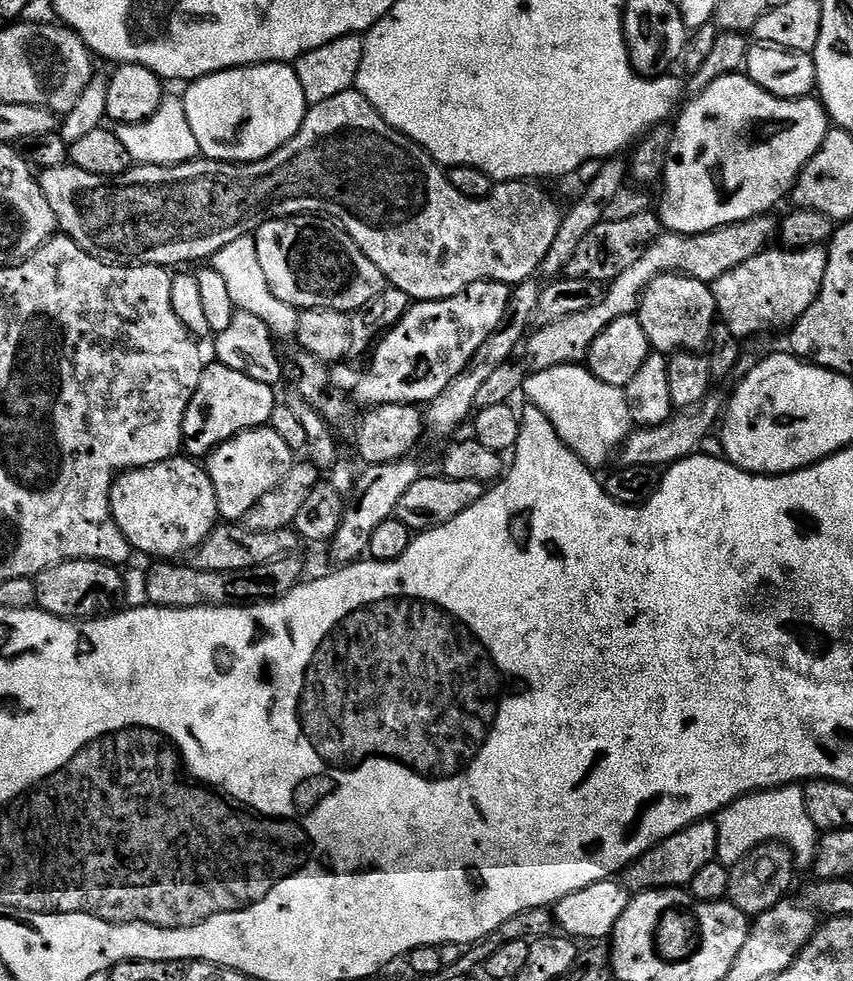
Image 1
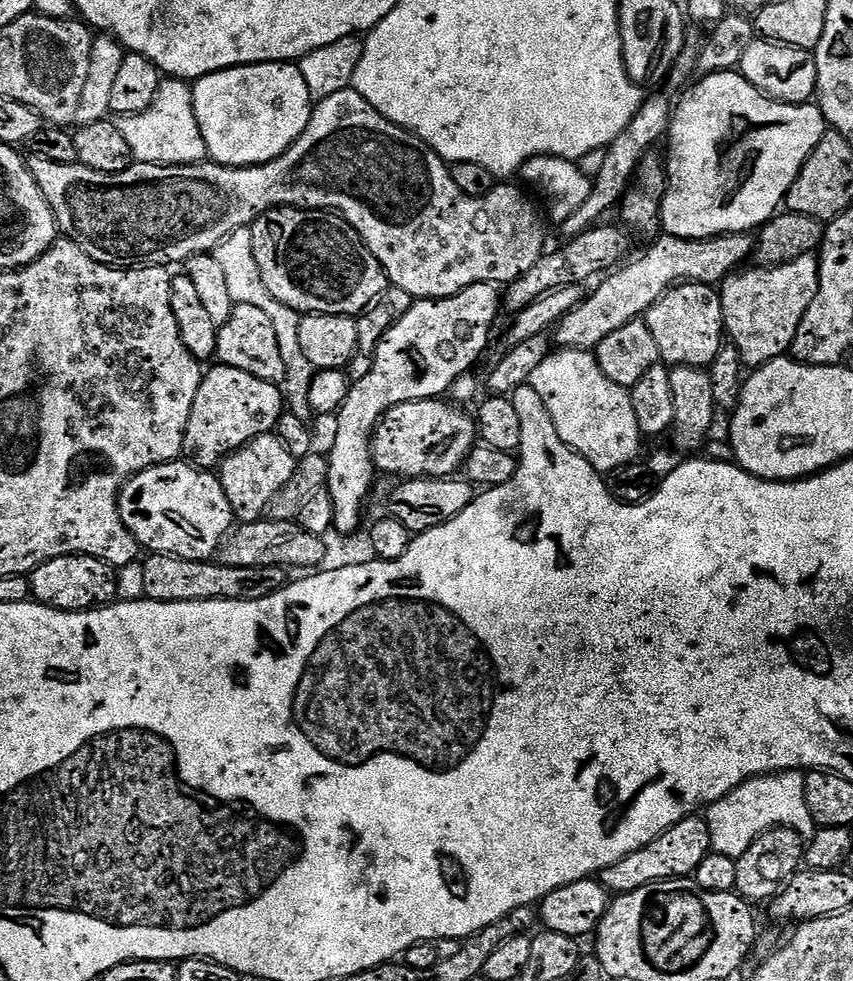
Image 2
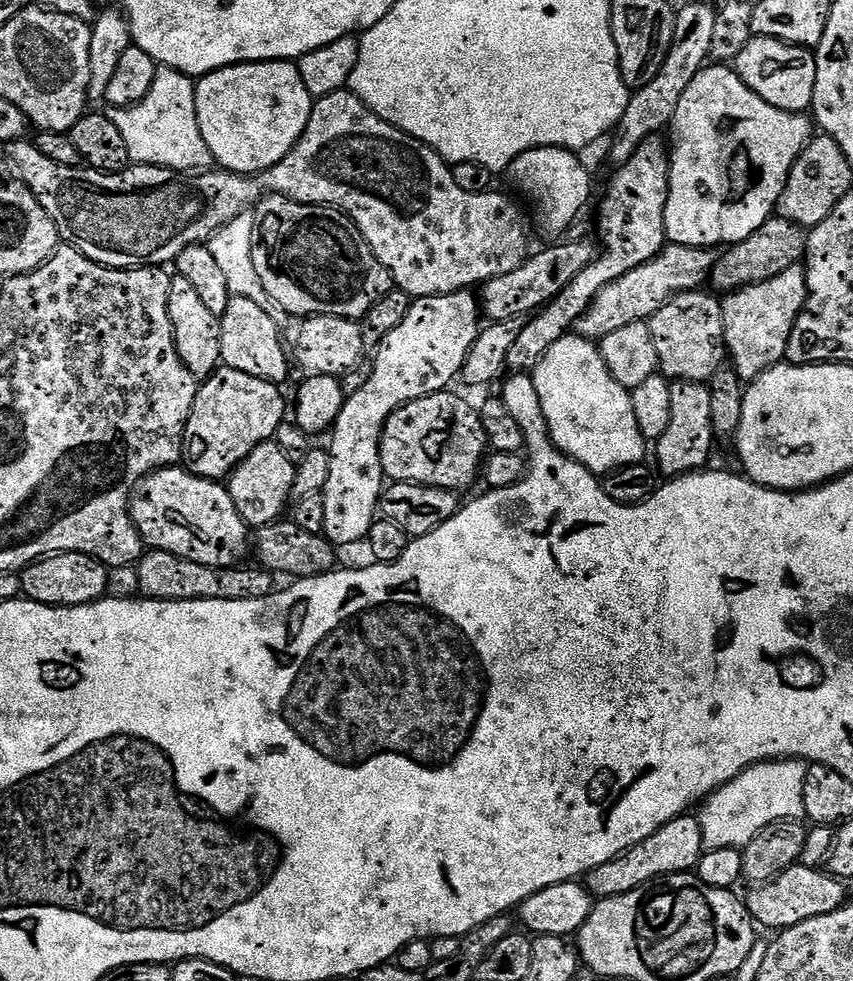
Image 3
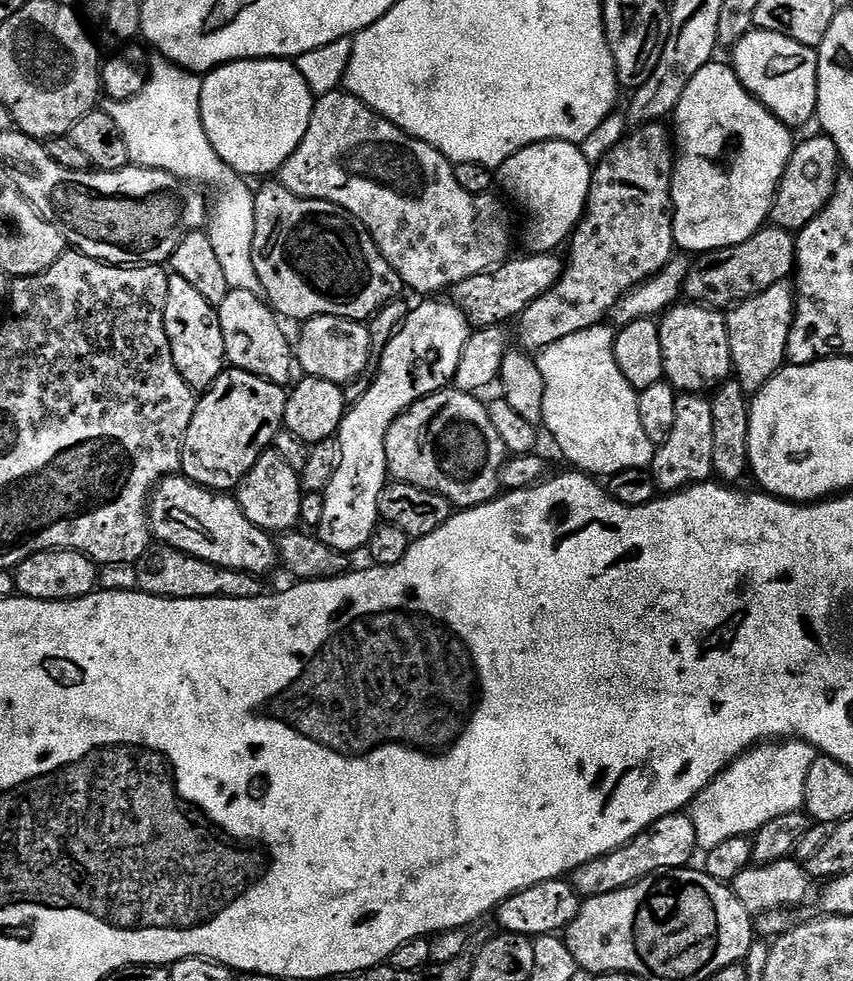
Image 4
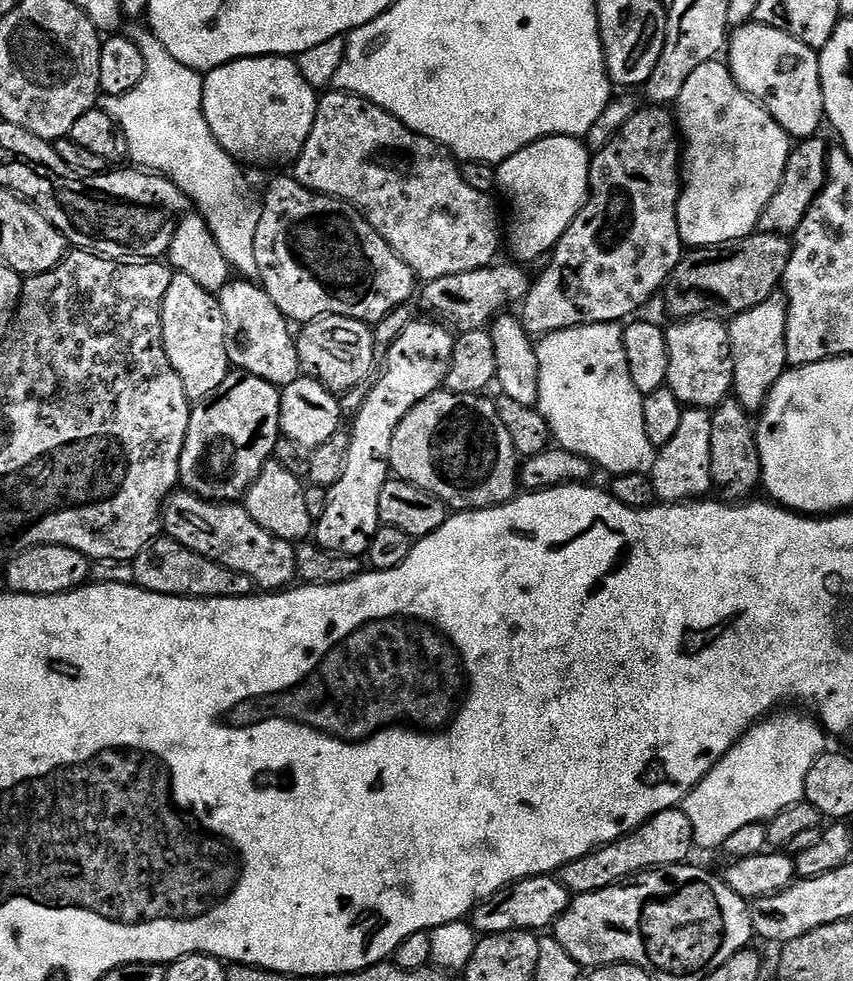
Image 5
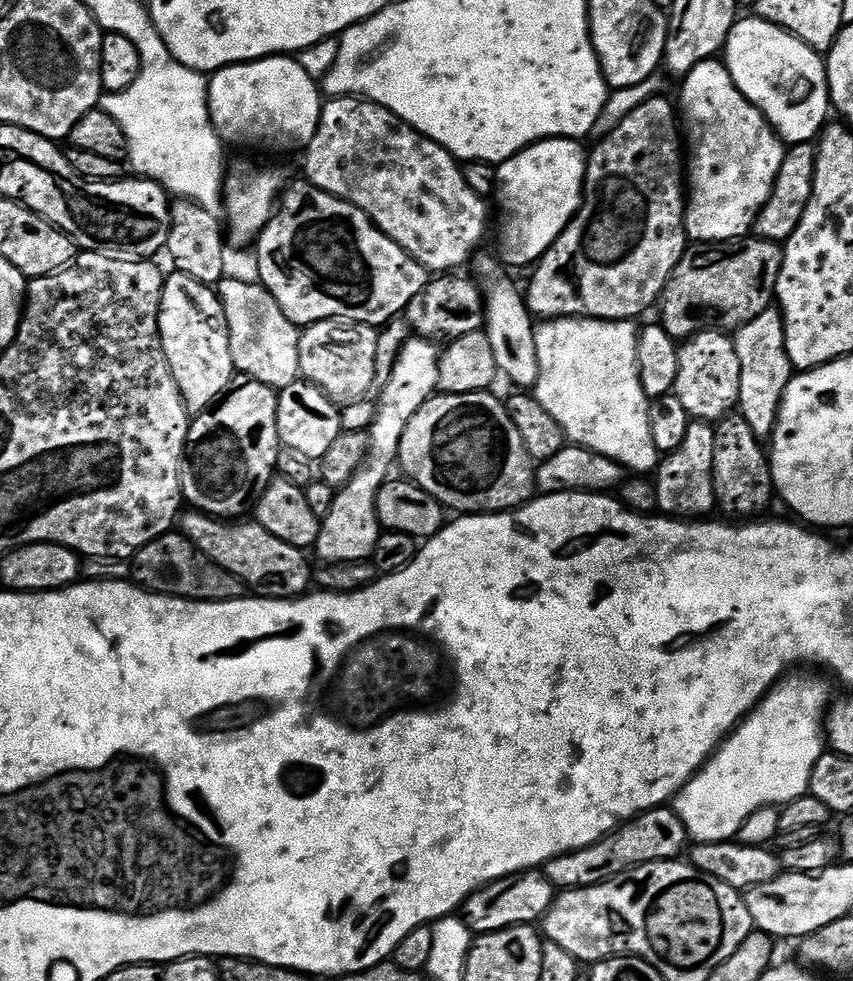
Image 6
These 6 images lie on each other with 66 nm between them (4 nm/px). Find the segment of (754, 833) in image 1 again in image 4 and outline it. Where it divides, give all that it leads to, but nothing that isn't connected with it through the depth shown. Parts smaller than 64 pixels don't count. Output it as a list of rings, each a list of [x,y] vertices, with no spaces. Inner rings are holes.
[[[788,738],[783,742],[761,742],[756,747],[743,752],[734,763],[718,773],[696,795],[696,799],[690,805],[697,849],[707,850],[714,846],[722,846],[722,842],[730,838],[751,837],[759,828],[766,826],[766,822],[779,818],[781,814],[801,811],[806,794],[806,774],[810,774],[810,766],[816,761],[817,755],[812,745],[807,744],[805,740],[795,738]]]

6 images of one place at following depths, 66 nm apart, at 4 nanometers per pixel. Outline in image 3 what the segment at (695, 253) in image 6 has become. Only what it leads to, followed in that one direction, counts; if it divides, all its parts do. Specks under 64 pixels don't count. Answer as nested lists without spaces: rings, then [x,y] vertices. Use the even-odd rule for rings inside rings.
[[[778,214],[773,215],[761,228],[754,230],[750,238],[725,247],[717,255],[710,277],[711,287],[717,293],[727,294],[746,286],[754,286],[758,282],[766,282],[770,278],[778,278],[782,270],[790,270],[790,266],[801,263],[807,250],[808,232]]]

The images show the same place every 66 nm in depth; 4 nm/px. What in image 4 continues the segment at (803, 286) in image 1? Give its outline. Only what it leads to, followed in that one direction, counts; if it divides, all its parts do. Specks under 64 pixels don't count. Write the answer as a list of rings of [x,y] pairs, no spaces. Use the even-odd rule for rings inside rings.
[[[788,280],[770,286],[770,290],[762,290],[762,294],[754,298],[743,300],[727,313],[734,378],[744,392],[755,394],[762,390],[762,386],[766,386],[766,382],[770,382],[770,378],[785,367],[795,317],[796,293]]]

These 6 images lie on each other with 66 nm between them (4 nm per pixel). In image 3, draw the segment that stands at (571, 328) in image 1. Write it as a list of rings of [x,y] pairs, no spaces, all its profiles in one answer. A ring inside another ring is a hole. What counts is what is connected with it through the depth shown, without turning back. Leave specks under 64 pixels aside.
[[[665,243],[654,259],[610,282],[610,286],[603,288],[593,298],[586,314],[576,320],[575,335],[599,342],[606,338],[606,334],[614,334],[614,330],[630,326],[630,322],[646,322],[676,296],[703,289],[709,283],[716,258],[717,253],[711,248]]]

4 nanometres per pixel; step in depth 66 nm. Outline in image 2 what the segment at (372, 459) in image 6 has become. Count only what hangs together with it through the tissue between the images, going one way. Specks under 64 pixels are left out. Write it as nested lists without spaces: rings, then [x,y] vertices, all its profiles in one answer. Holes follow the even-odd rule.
[[[475,284],[456,296],[447,296],[445,300],[416,300],[412,309],[380,339],[380,345],[374,354],[374,366],[370,366],[370,374],[349,387],[344,405],[334,416],[336,437],[332,440],[332,452],[327,453],[327,489],[330,502],[334,504],[332,526],[337,533],[340,531],[342,535],[348,536],[360,528],[364,503],[372,492],[372,483],[378,479],[376,463],[372,460],[372,434],[380,423],[380,417],[385,416],[394,406],[411,400],[443,397],[458,377],[471,373],[472,363],[483,354],[484,347],[488,344],[488,324],[495,322],[496,311],[499,313],[501,308],[502,296],[497,285]]]

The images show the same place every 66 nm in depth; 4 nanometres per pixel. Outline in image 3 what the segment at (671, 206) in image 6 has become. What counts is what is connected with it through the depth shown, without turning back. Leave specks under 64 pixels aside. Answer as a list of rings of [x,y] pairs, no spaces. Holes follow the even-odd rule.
[[[650,136],[625,164],[615,169],[612,181],[600,200],[600,240],[602,251],[596,261],[566,289],[539,309],[525,323],[522,334],[518,334],[510,354],[506,354],[507,371],[512,374],[528,374],[538,366],[540,358],[564,336],[573,331],[574,325],[590,306],[590,302],[610,282],[630,274],[638,266],[650,262],[662,251],[666,243],[666,198],[668,197],[668,166],[670,148],[663,144],[660,136]],[[604,243],[604,248],[603,244]],[[533,319],[533,320],[532,320]]]

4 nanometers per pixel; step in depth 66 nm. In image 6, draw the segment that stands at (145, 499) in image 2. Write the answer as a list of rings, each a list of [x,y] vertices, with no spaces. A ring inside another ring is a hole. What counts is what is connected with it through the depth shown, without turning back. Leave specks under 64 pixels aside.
[[[195,510],[181,511],[178,517],[178,528],[182,535],[194,542],[194,546],[198,546],[206,558],[238,577],[249,593],[270,600],[291,600],[305,595],[314,580],[313,567],[308,566],[308,560],[304,557],[307,556],[305,549],[290,546],[290,542],[282,542],[282,538],[274,538],[274,534],[260,524],[240,523],[244,522],[229,522]]]

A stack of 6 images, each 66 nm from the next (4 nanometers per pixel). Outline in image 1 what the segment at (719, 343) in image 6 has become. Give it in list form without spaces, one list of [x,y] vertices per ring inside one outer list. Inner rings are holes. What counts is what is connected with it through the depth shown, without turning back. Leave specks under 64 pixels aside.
[[[675,274],[656,278],[644,291],[640,306],[636,309],[634,315],[642,322],[642,330],[646,330],[646,338],[652,343],[653,349],[660,354],[699,353],[701,350],[707,349],[712,339],[712,330],[718,323],[716,299],[711,287],[689,276]]]

